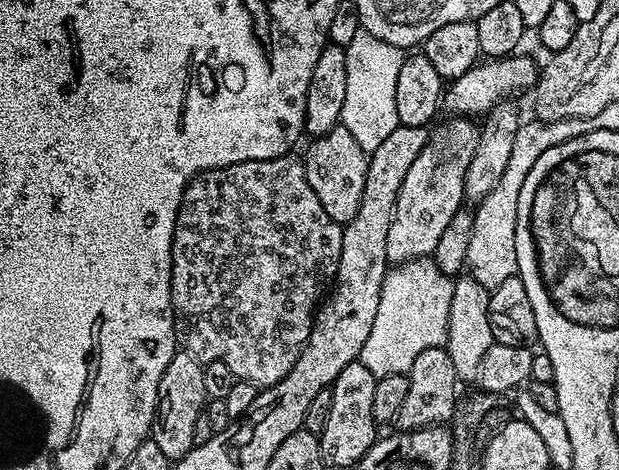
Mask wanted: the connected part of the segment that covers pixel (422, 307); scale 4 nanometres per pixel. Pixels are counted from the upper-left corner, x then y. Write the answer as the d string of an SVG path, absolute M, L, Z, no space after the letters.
M431 257L412 258L409 262L401 262L393 265L389 269L387 276L384 277L382 284L382 296L378 300L378 312L374 315L374 328L370 328L370 337L366 339L366 344L362 344L362 352L358 359L362 364L366 364L366 368L370 368L370 372L374 372L377 378L385 378L388 374L402 374L414 364L414 360L418 356L418 352L426 352L426 348L434 348L435 346L444 346L448 341L448 321L450 320L450 306L453 279L446 275L436 266Z

